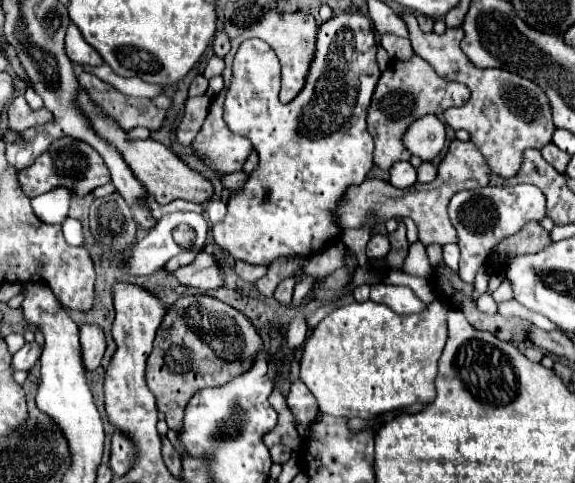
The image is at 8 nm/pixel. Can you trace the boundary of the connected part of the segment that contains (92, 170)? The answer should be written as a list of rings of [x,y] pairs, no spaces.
[[[59,138],[51,144],[51,148],[47,152],[43,152],[33,166],[19,170],[19,180],[21,180],[21,188],[29,198],[35,198],[39,194],[49,192],[55,186],[65,186],[75,194],[89,194],[93,192],[93,188],[107,184],[109,178],[109,170],[105,168],[105,162],[101,160],[101,156],[85,142],[75,140],[75,138]]]

